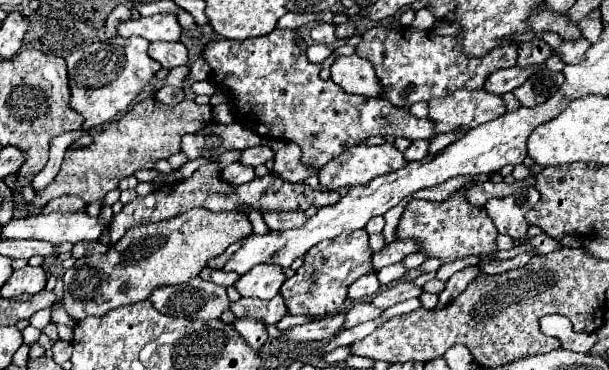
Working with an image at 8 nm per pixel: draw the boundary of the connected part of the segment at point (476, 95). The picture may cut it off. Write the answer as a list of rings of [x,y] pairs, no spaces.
[[[457,90],[445,98],[429,102],[429,118],[437,122],[437,134],[455,128],[477,128],[505,114],[505,104],[487,90]]]

